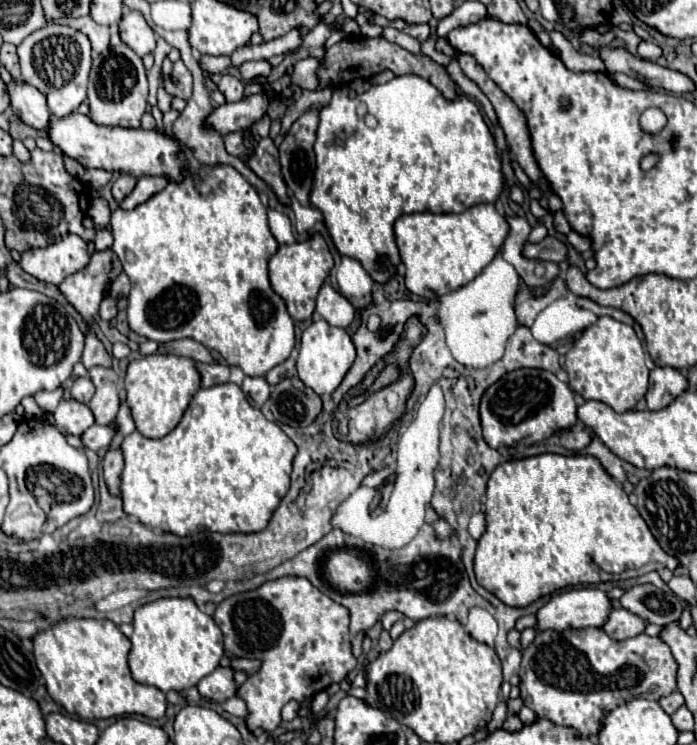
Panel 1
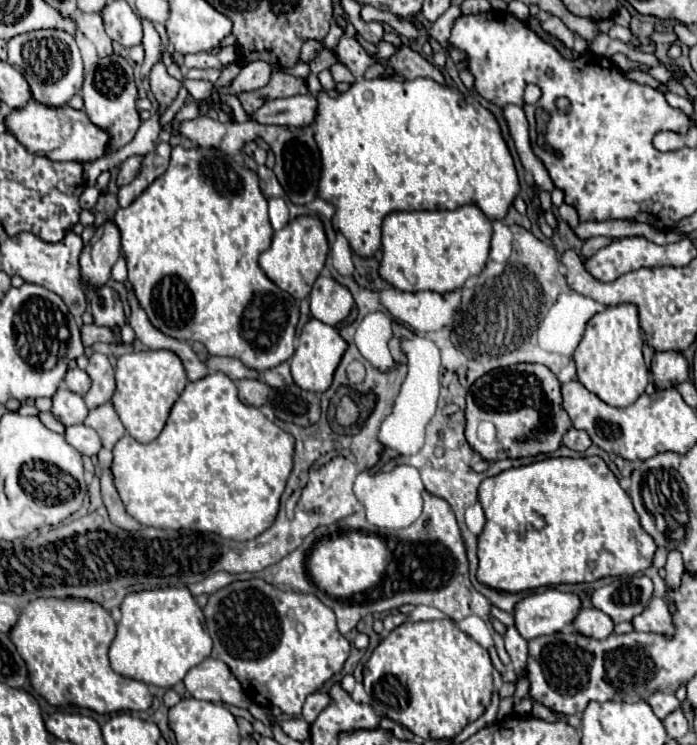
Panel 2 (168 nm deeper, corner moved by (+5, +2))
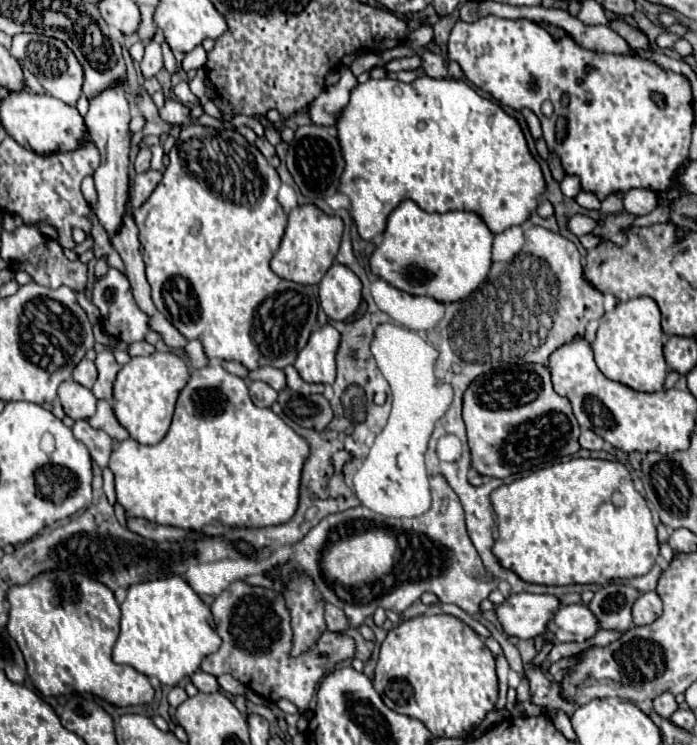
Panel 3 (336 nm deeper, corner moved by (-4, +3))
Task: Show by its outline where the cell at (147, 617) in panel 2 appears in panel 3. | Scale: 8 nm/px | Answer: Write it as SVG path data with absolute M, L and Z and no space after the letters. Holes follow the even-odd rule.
M170 577L170 579L158 579L158 581L146 581L146 583L132 585L120 609L122 609L120 637L112 649L114 663L130 665L148 677L158 677L160 683L164 685L174 687L184 677L190 677L196 669L200 669L200 663L204 661L204 657L214 653L218 645L222 643L214 629L210 609L204 605L198 593L182 577Z

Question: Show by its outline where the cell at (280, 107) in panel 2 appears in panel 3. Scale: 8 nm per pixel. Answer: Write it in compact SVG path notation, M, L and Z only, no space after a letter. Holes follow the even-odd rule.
M348 67L340 69L340 81L332 87L326 87L312 103L310 109L306 109L306 115L312 119L314 125L332 127L336 123L336 115L340 117L342 109L348 105L350 93L358 85L356 77Z

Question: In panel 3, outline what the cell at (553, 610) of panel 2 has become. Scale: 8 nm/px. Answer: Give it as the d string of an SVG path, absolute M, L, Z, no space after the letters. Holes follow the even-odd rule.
M518 593L510 595L500 607L496 607L496 613L506 635L534 639L548 631L560 605L560 599L554 595Z

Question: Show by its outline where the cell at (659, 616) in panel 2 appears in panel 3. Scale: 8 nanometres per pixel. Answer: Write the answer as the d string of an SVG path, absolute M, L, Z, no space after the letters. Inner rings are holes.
M656 591L642 593L632 609L634 625L650 625L658 619L660 613L662 613L662 599L658 597L658 593Z

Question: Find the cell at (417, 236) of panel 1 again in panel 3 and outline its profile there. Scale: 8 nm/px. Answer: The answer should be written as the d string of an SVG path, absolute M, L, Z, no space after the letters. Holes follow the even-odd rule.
M402 201L390 213L390 217L388 217L388 225L386 225L386 231L382 235L382 243L380 243L380 247L374 249L374 253L370 257L370 267L372 267L372 273L374 275L382 277L384 281L388 281L390 285L394 285L400 291L406 291L410 295L428 295L428 297L434 297L440 303L450 303L450 301L458 301L458 299L468 297L486 279L486 275L490 271L490 265L492 265L492 239L494 239L494 233L488 229L488 225L484 223L484 219L478 213L472 213L472 211L448 211L444 215L440 215L440 213L426 213L414 201Z

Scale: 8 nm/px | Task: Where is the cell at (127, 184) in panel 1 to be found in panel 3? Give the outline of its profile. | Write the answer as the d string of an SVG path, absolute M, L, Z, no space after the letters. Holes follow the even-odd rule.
M142 147L136 161L134 161L134 169L136 173L144 173L150 169L150 149L148 147Z

